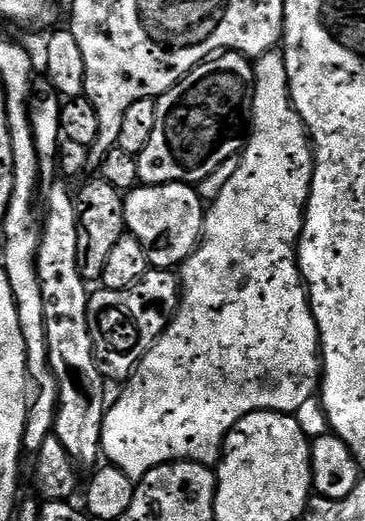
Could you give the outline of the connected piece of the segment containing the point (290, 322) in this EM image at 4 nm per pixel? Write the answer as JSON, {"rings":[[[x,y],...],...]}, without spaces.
{"rings":[[[278,49],[270,50],[254,59],[255,91],[251,97],[251,120],[249,137],[243,153],[238,155],[240,163],[237,172],[233,173],[221,194],[206,207],[203,215],[203,236],[199,239],[199,247],[191,253],[183,265],[178,267],[181,297],[179,308],[170,324],[163,329],[163,335],[149,348],[131,377],[127,379],[119,399],[106,407],[103,416],[103,449],[102,457],[108,463],[132,480],[138,480],[158,466],[168,466],[170,462],[199,462],[202,466],[214,467],[223,453],[223,442],[227,434],[245,416],[255,410],[276,410],[279,414],[294,414],[305,400],[316,397],[321,386],[321,351],[319,348],[319,329],[317,320],[311,311],[311,302],[307,298],[307,288],[303,285],[303,277],[299,275],[297,251],[299,237],[303,231],[303,212],[307,209],[307,201],[311,195],[311,177],[315,171],[313,147],[301,116],[291,102],[289,76],[285,68],[285,60]]]}

